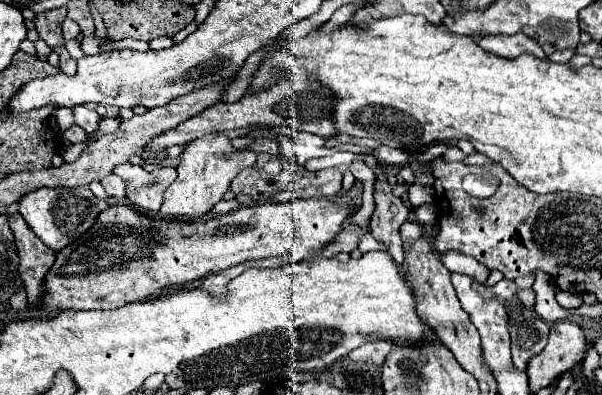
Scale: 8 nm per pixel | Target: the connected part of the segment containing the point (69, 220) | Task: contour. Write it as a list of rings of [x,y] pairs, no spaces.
[[[40,188],[40,192],[30,192],[28,196],[20,198],[20,214],[24,216],[26,224],[54,252],[60,252],[64,246],[88,232],[100,212],[102,206],[90,188]]]

